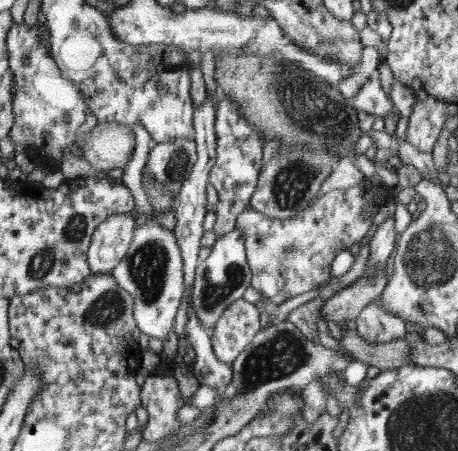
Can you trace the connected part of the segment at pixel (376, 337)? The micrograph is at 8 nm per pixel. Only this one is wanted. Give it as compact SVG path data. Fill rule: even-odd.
M382 294L360 312L355 322L358 336L368 342L387 343L406 336L404 320L382 310Z

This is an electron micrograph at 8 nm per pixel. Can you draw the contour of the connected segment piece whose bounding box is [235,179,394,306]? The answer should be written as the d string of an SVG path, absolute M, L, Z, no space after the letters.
M364 179L354 187L329 191L312 206L287 219L269 218L252 210L240 213L235 228L244 236L252 273L250 285L277 306L298 294L322 286L330 278L331 264L336 254L355 242L363 243L372 225L372 220L362 214L364 207L368 203L378 207L393 199L393 196L392 189L386 184L374 186L372 181Z

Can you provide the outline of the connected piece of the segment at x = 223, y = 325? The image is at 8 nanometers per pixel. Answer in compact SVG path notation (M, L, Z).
M236 299L220 316L210 333L213 353L220 362L232 364L261 329L260 310L245 299Z

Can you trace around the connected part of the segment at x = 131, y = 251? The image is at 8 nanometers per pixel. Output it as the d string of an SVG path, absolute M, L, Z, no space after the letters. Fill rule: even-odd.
M148 218L136 228L124 258L110 274L124 290L135 298L136 326L152 338L168 340L173 329L178 307L184 295L184 272L181 250L174 231L166 230L156 218Z

